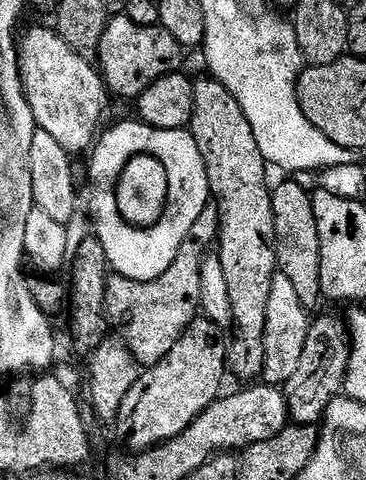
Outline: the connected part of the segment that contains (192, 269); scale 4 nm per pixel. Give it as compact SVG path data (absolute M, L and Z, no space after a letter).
M210 204L199 212L195 224L191 224L188 240L181 245L171 268L167 268L163 276L150 282L140 282L116 272L110 273L105 308L109 311L112 329L142 367L148 368L163 360L163 356L175 348L179 336L199 317L200 268L207 255L205 246L212 242L214 245L220 233L221 220L217 217L217 207Z

